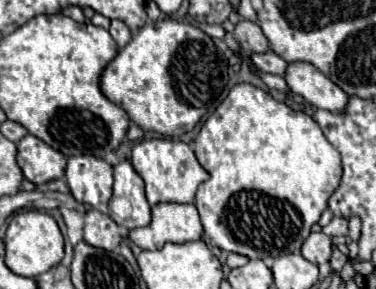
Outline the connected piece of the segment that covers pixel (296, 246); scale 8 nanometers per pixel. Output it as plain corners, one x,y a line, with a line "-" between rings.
248,83
236,85
208,117
194,141
194,153
210,175
208,181
200,183
194,201
210,245
266,263
280,255
300,253
304,239
310,235
312,225
318,223
342,179
340,153
324,137
318,123

